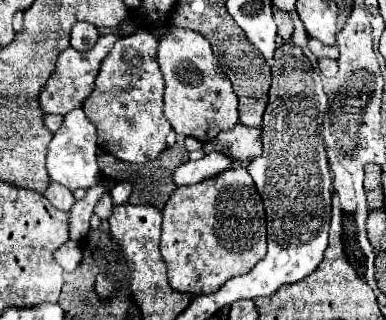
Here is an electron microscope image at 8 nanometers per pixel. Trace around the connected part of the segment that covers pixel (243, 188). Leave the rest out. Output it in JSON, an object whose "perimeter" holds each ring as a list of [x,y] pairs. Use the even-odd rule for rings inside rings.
{"perimeter":[[[234,166],[224,170],[216,178],[202,180],[198,184],[180,186],[166,202],[162,222],[160,252],[168,266],[168,282],[178,292],[188,294],[210,294],[216,292],[226,280],[242,276],[266,254],[266,216],[260,194],[246,168]]]}

